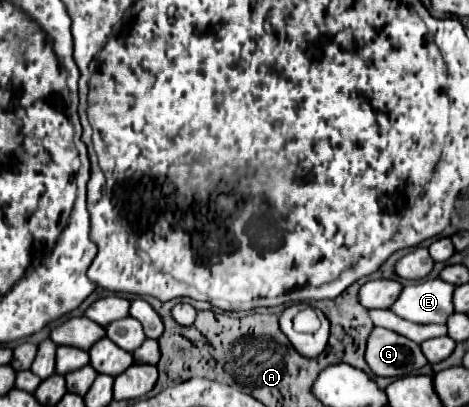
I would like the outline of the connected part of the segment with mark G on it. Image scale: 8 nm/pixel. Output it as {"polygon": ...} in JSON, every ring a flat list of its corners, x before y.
{"polygon":[[372,328,364,358,376,376,388,378,408,376,428,362,416,342,386,328]]}

